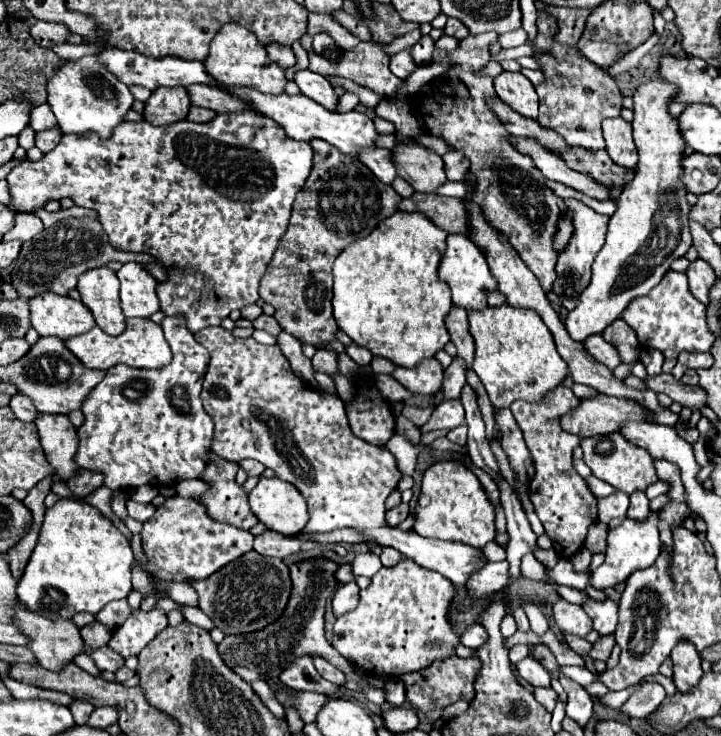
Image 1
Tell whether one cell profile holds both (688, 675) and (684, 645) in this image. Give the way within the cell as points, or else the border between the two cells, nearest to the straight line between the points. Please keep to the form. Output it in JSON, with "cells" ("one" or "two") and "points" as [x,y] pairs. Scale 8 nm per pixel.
{"cells":"one","points":[[694,665]]}

